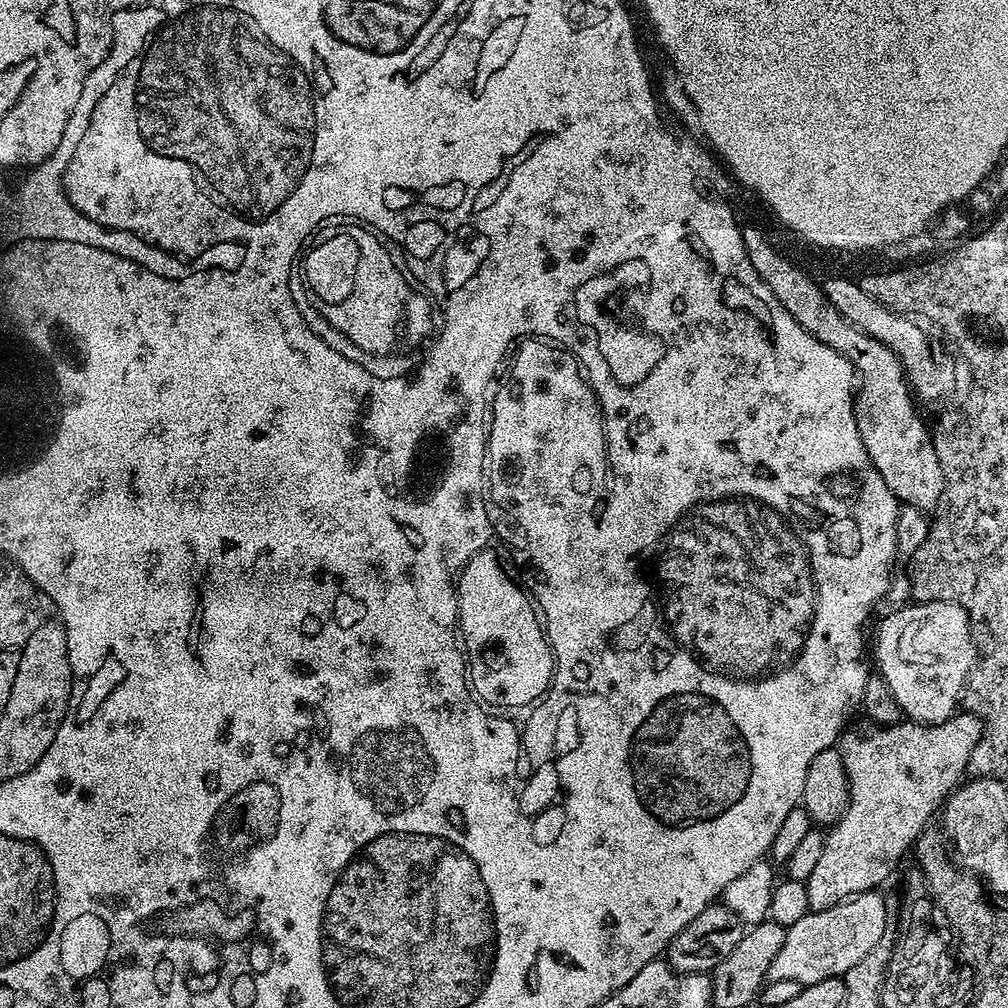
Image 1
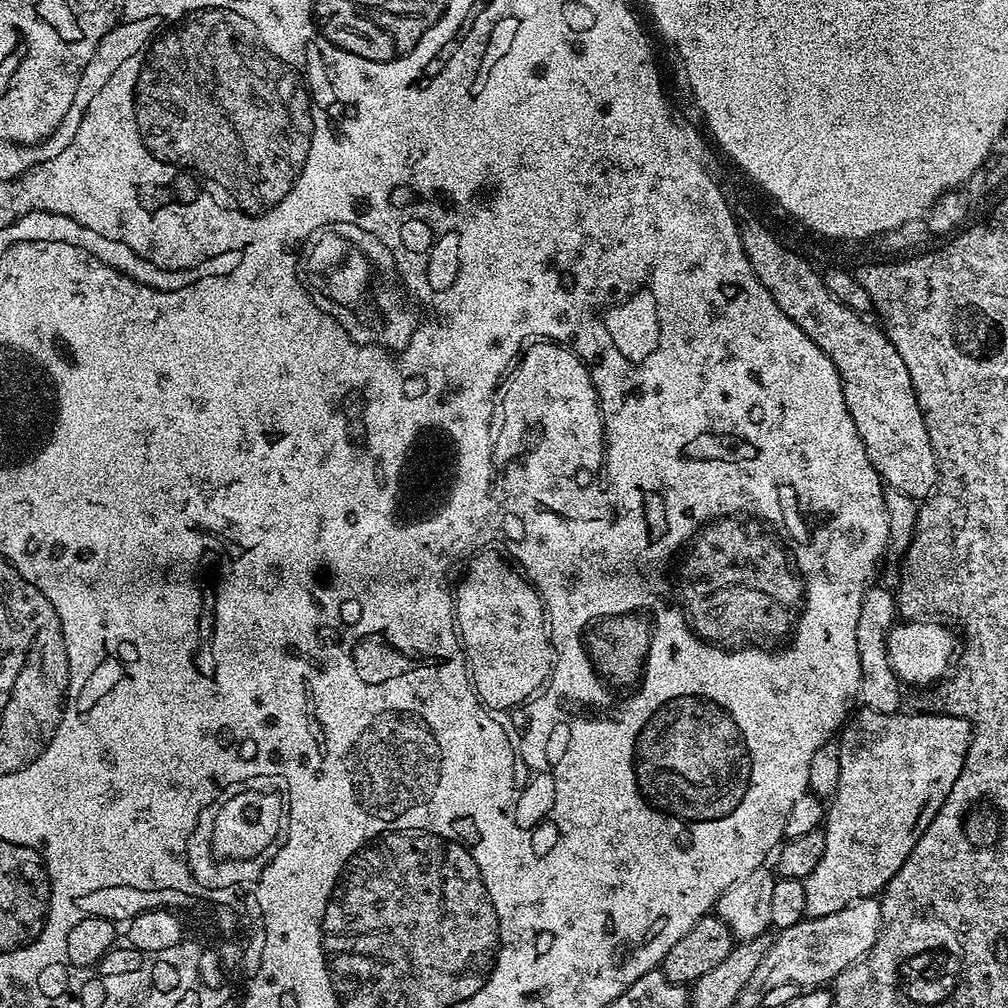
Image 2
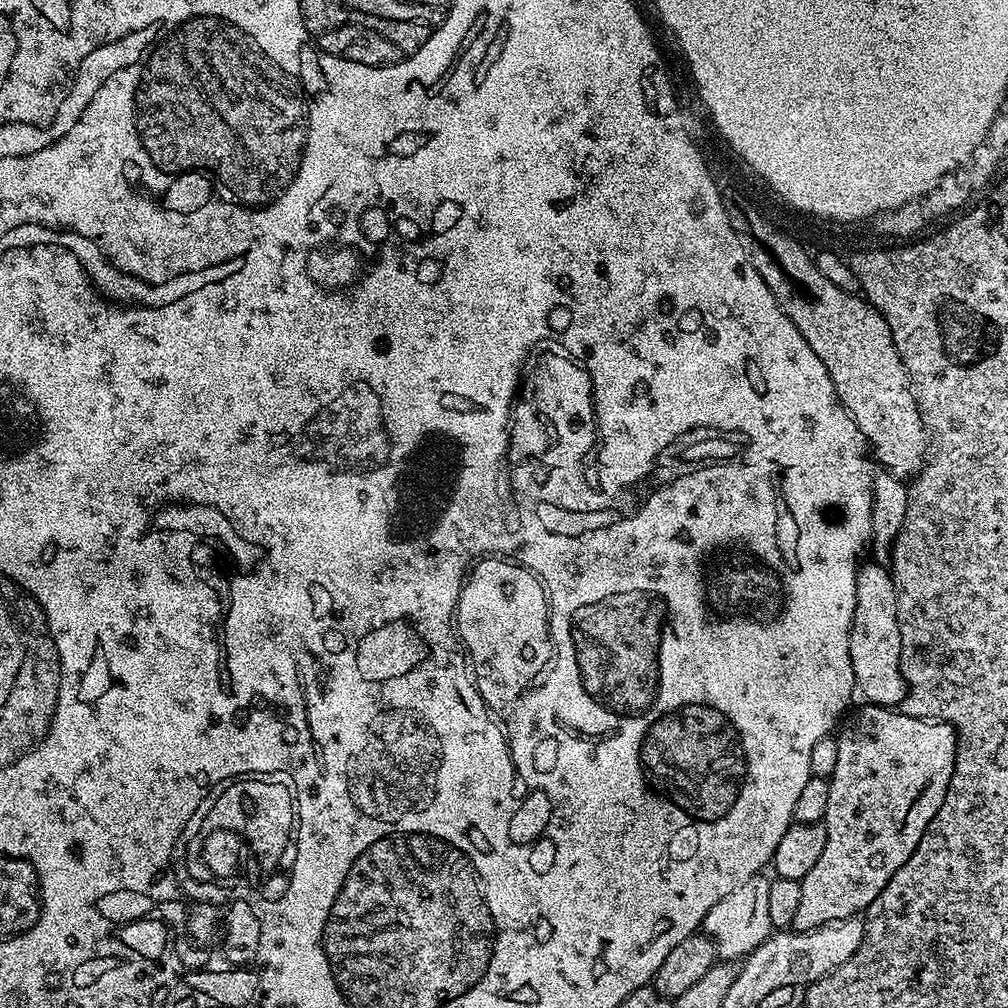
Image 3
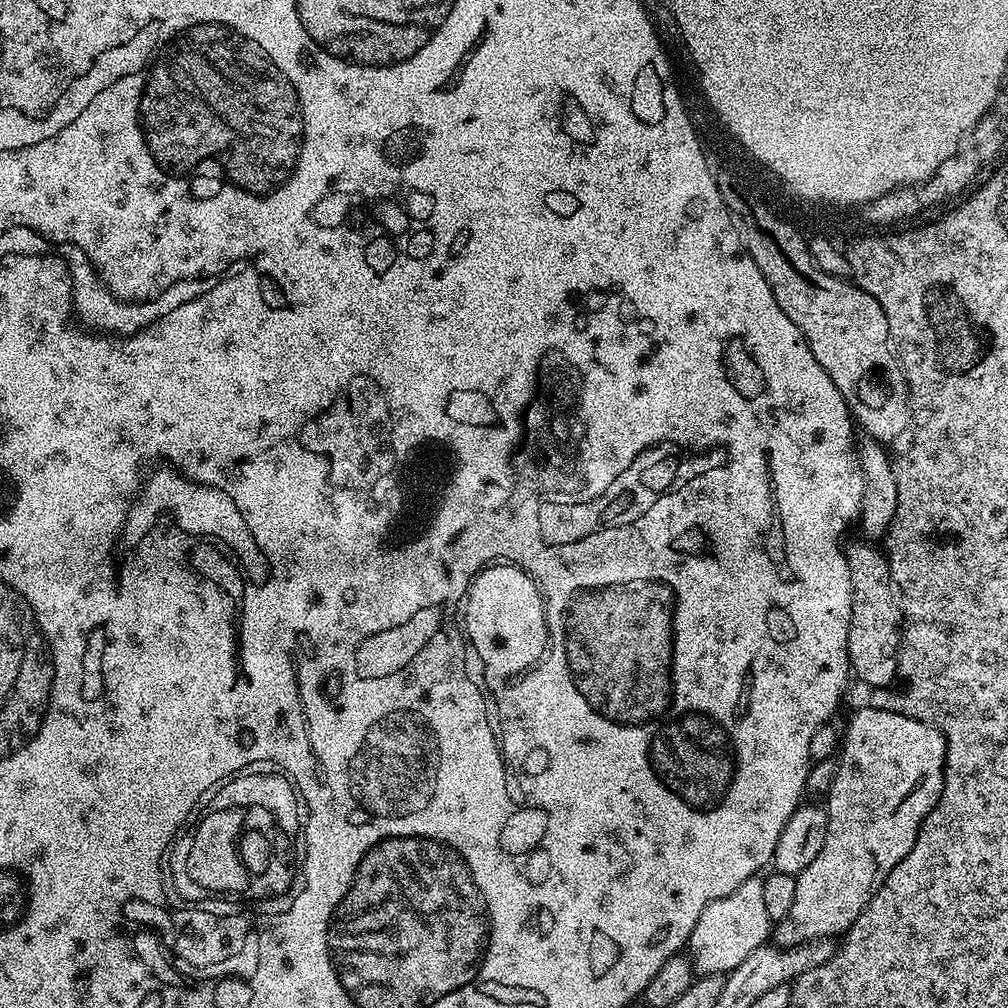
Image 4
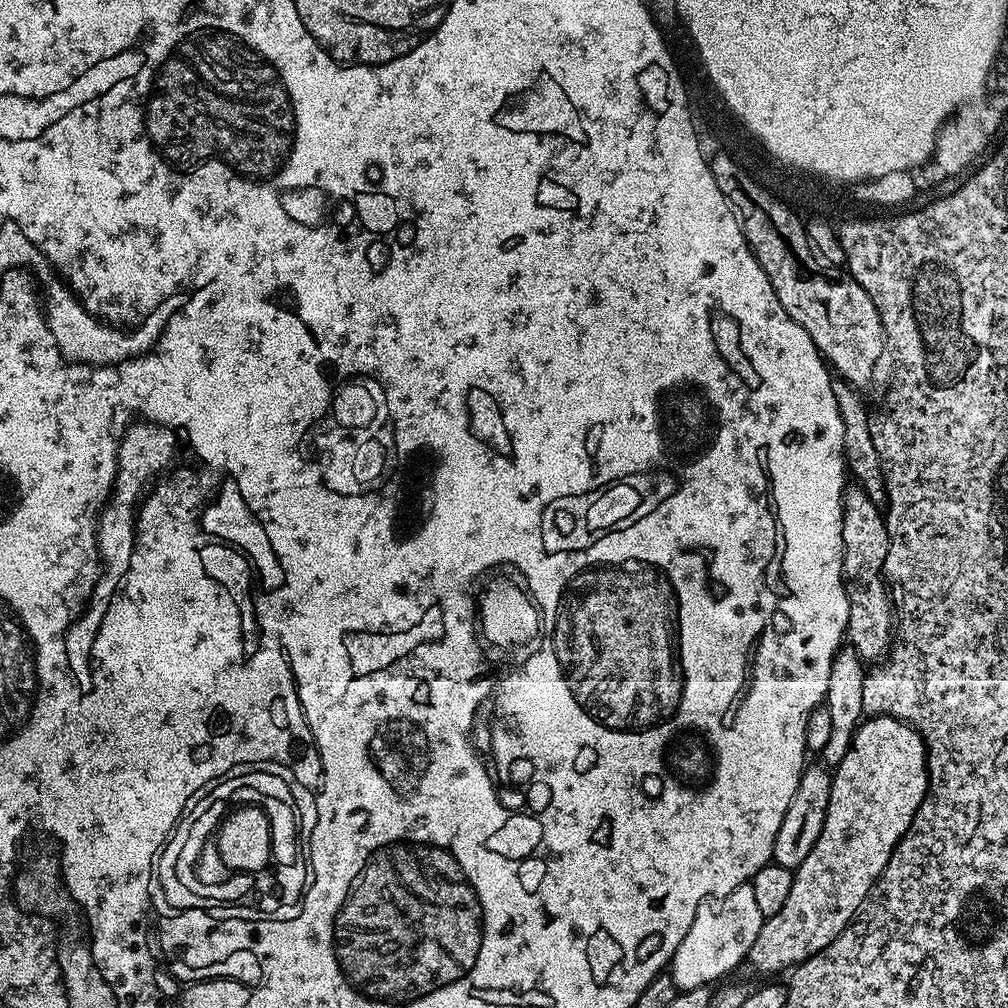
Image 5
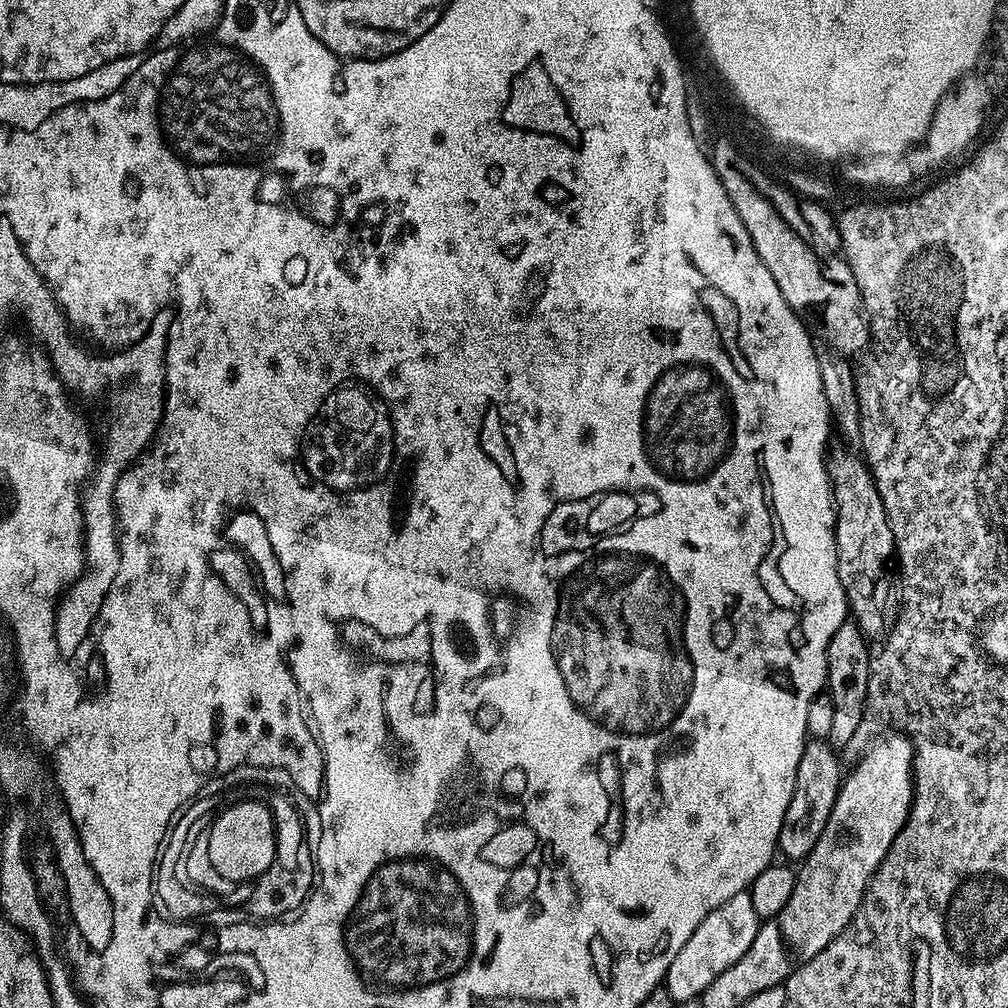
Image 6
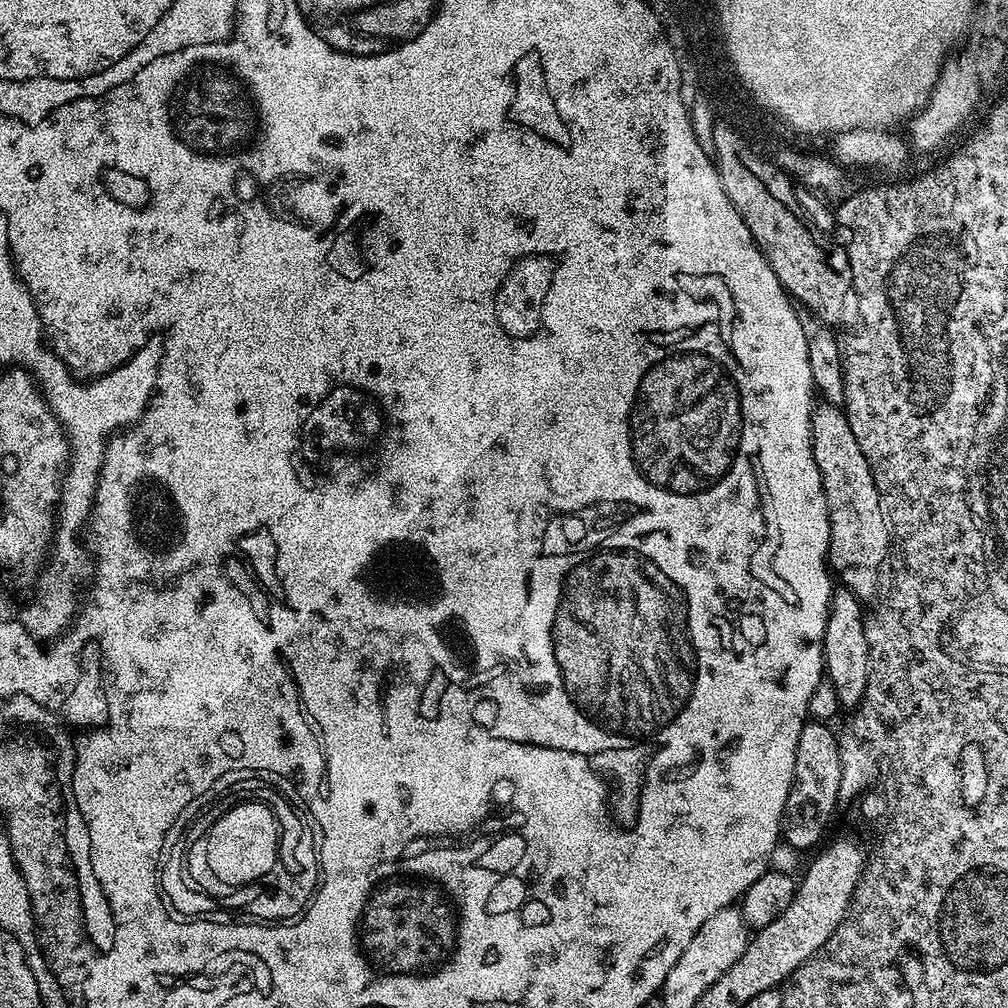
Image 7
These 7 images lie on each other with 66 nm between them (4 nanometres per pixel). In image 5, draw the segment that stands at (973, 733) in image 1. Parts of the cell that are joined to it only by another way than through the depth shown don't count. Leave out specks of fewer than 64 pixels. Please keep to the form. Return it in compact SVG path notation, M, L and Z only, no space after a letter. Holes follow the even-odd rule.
M868 716L853 734L846 756L832 772L830 802L822 834L818 834L814 850L806 854L806 862L795 869L786 906L765 919L762 930L758 930L758 938L754 938L754 946L750 946L747 963L752 964L754 971L787 973L793 966L830 946L830 942L848 928L856 913L864 907L882 870L886 870L890 854L894 854L898 842L910 830L918 806L928 797L928 785L928 750L920 734L893 716Z

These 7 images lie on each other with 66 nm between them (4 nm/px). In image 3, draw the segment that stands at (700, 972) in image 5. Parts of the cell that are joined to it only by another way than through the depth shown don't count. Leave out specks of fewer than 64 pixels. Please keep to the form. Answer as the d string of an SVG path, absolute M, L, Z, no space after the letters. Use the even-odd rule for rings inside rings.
M761 874L746 878L738 890L726 894L722 902L710 906L704 915L702 925L703 935L710 937L716 944L716 954L720 960L739 961L748 956L757 948L767 936L771 936L774 929L770 922L770 880L767 875Z

